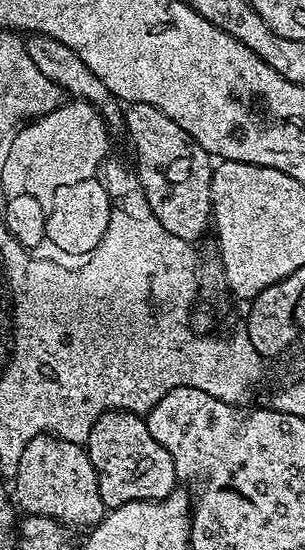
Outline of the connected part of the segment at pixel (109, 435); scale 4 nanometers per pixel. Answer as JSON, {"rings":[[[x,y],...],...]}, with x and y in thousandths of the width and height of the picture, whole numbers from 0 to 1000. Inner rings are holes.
{"rings":[[[397,744],[325,755],[311,776],[298,776],[285,822],[325,871],[325,900],[348,927],[446,911],[518,911],[584,887],[574,842],[561,842],[561,827],[482,784],[472,756],[407,751]]]}

